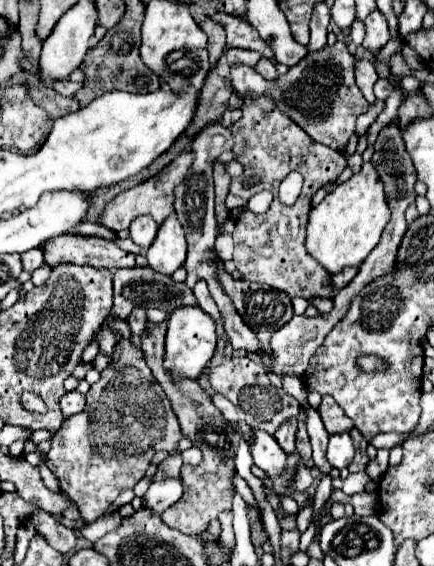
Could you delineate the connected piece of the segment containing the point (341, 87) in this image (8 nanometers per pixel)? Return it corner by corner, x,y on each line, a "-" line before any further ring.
337,42
335,46
325,46
319,52
309,52
299,64
291,66
285,76
279,76
273,82
267,82
255,72
255,68
245,64
231,66
231,80
239,96
273,96
281,112
299,124
315,142
339,150
347,144
349,136
355,134
357,116
369,108
365,96
355,84
353,70
355,58
343,42

